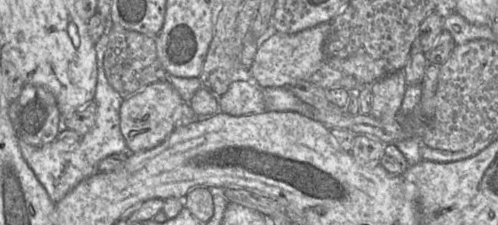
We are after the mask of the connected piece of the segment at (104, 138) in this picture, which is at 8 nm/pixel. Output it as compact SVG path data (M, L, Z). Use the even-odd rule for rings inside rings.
M104 33L95 42L97 62L97 84L94 102L97 104L95 124L81 137L78 143L68 144L55 139L43 146L33 146L19 139L19 147L23 158L35 173L37 179L46 189L55 203L65 197L82 180L97 174L99 162L116 153L129 153L125 139L120 130L120 107L122 96L109 84L104 70L104 55L109 42L109 34Z

